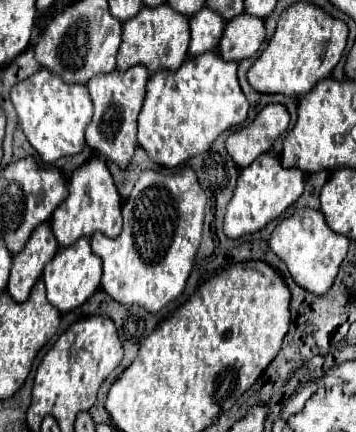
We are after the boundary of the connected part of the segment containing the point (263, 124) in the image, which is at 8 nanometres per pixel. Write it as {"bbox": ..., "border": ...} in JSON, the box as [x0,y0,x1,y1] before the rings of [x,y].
{"bbox":[226,103,290,167],"border":[[[282,103],[266,105],[244,129],[228,135],[226,149],[238,167],[248,167],[258,155],[270,151],[272,143],[288,129],[290,115]]]}

